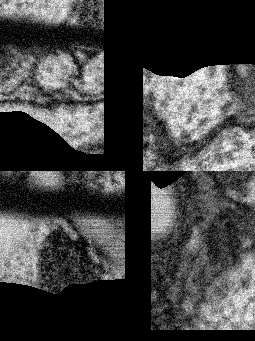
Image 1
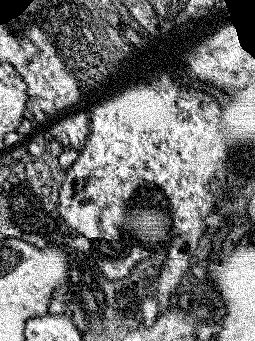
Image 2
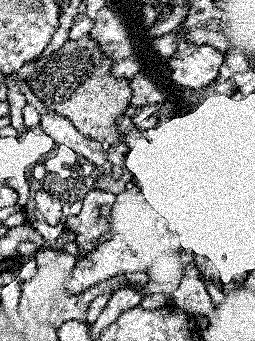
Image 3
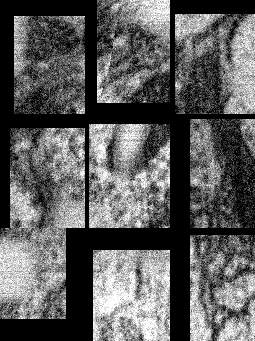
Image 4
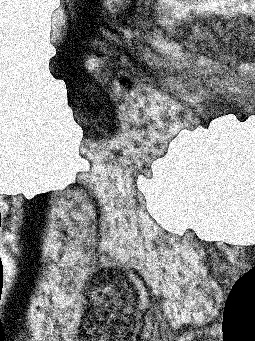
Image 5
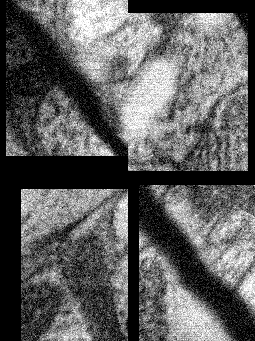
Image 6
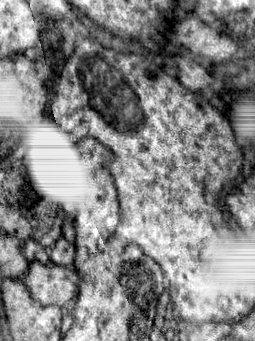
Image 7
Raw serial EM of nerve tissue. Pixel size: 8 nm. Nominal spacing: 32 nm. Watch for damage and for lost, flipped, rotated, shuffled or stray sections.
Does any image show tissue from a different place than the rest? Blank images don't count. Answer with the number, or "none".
3

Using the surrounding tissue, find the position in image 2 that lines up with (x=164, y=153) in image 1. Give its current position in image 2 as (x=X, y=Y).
(x=181, y=90)

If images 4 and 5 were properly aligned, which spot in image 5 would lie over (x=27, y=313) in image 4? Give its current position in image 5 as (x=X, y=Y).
(x=179, y=308)

